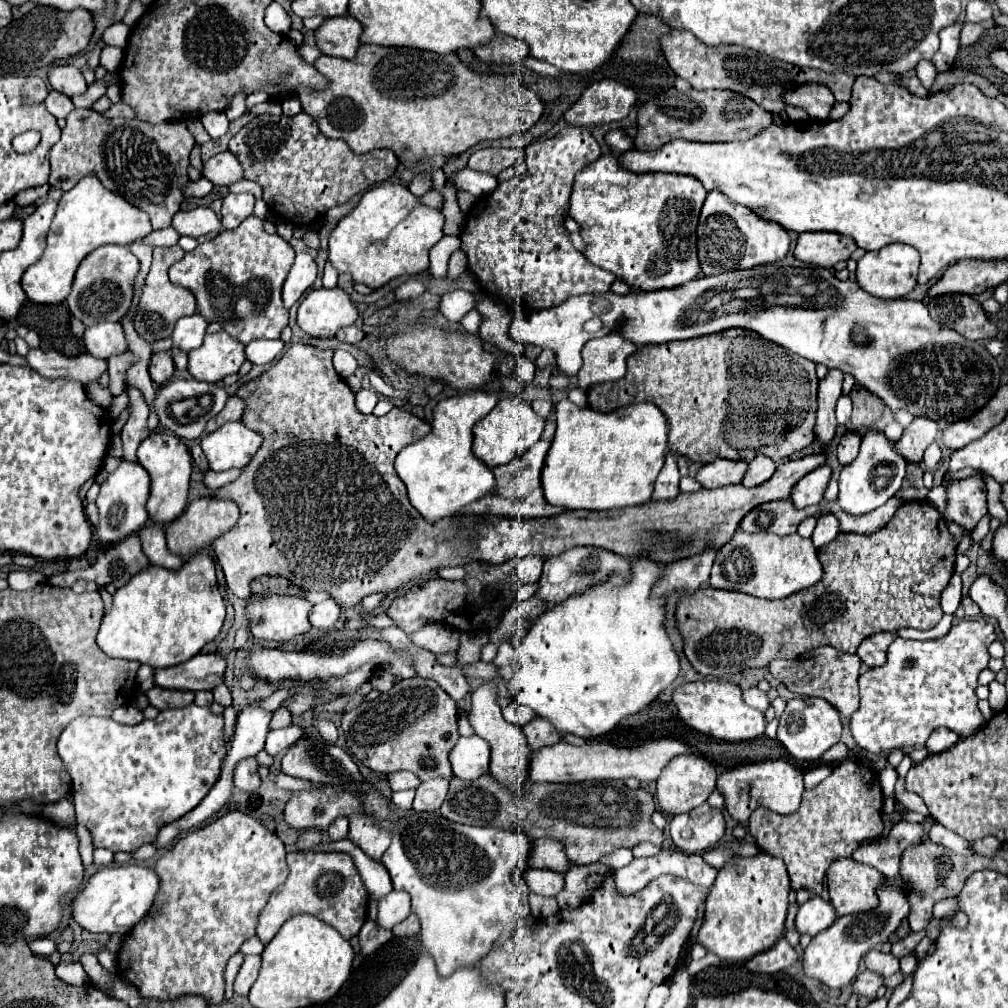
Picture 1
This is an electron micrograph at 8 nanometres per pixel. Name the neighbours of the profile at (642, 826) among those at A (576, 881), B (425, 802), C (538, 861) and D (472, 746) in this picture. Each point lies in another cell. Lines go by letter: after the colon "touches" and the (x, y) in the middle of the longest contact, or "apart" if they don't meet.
A: touches (584, 864)
B: touches (446, 795)
C: touches (560, 843)
D: touches (469, 779)

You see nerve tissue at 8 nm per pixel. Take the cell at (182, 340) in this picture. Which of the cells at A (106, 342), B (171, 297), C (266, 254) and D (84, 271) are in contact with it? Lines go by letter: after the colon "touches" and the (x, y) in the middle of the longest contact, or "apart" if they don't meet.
A: apart
B: touches (179, 319)
C: touches (203, 316)
D: apart

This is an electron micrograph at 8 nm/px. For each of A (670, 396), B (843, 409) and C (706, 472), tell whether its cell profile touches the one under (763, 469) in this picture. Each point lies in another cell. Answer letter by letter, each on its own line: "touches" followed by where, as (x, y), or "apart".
A: touches (764, 455)
B: apart
C: touches (745, 473)

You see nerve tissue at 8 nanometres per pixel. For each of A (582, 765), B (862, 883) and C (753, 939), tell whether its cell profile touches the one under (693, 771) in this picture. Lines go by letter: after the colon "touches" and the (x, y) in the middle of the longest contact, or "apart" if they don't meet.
A: touches (675, 757)
B: apart
C: apart

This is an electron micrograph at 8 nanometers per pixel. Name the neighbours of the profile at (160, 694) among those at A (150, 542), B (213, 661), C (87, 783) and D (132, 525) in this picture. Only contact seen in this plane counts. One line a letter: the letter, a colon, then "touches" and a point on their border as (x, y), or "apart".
A: apart
B: touches (175, 688)
C: touches (176, 707)
D: apart

